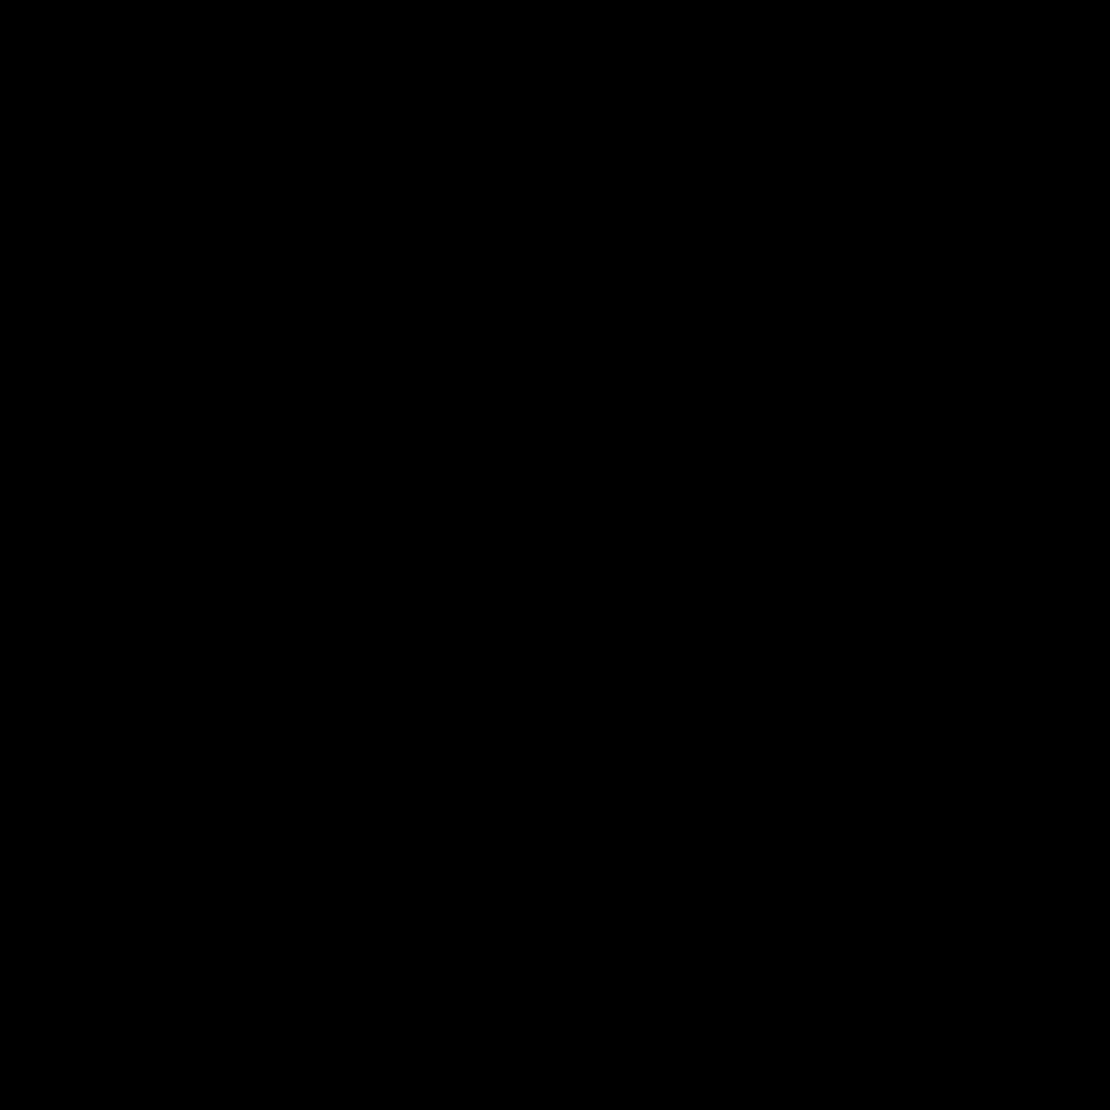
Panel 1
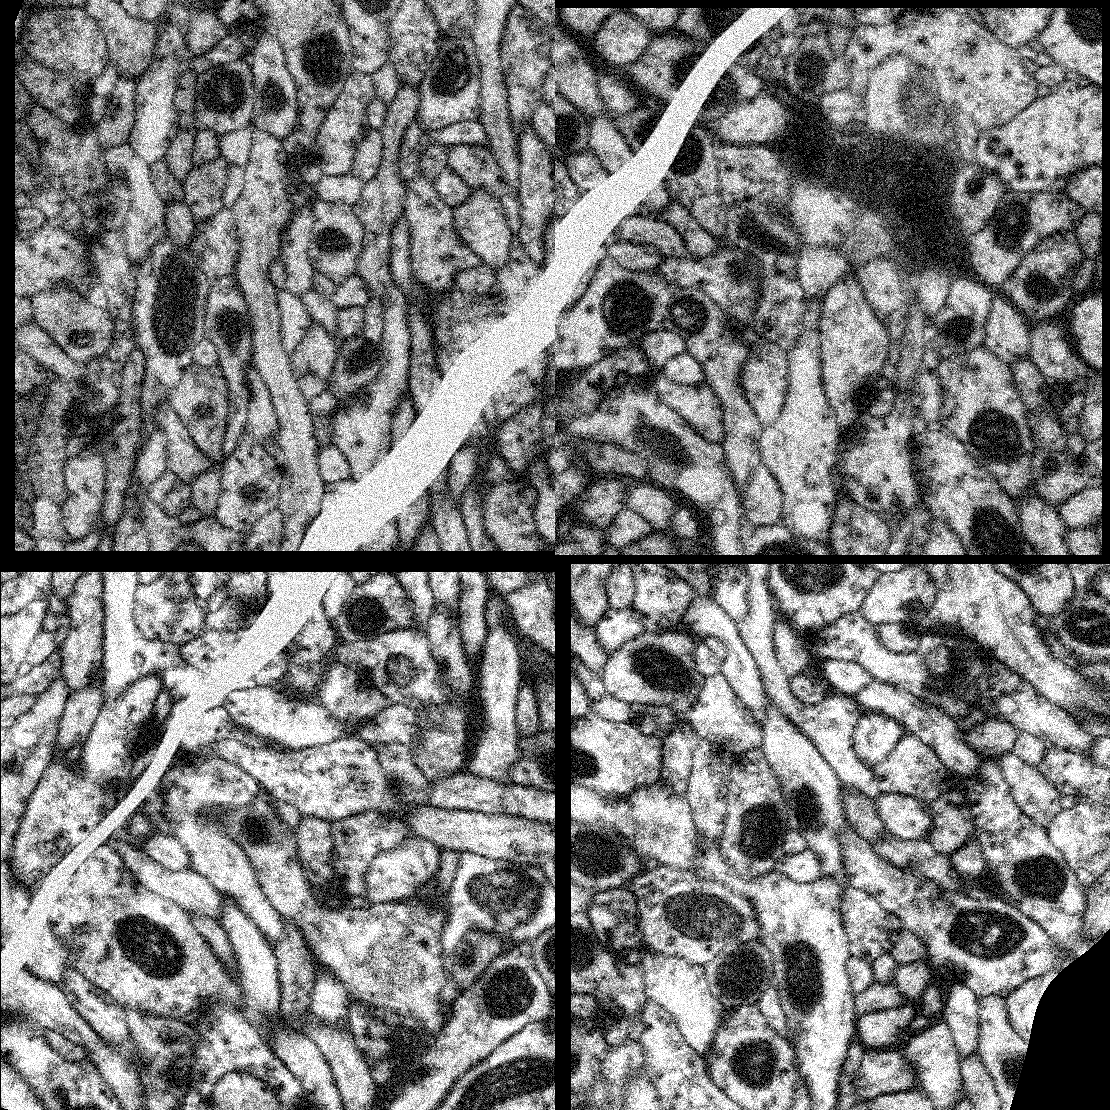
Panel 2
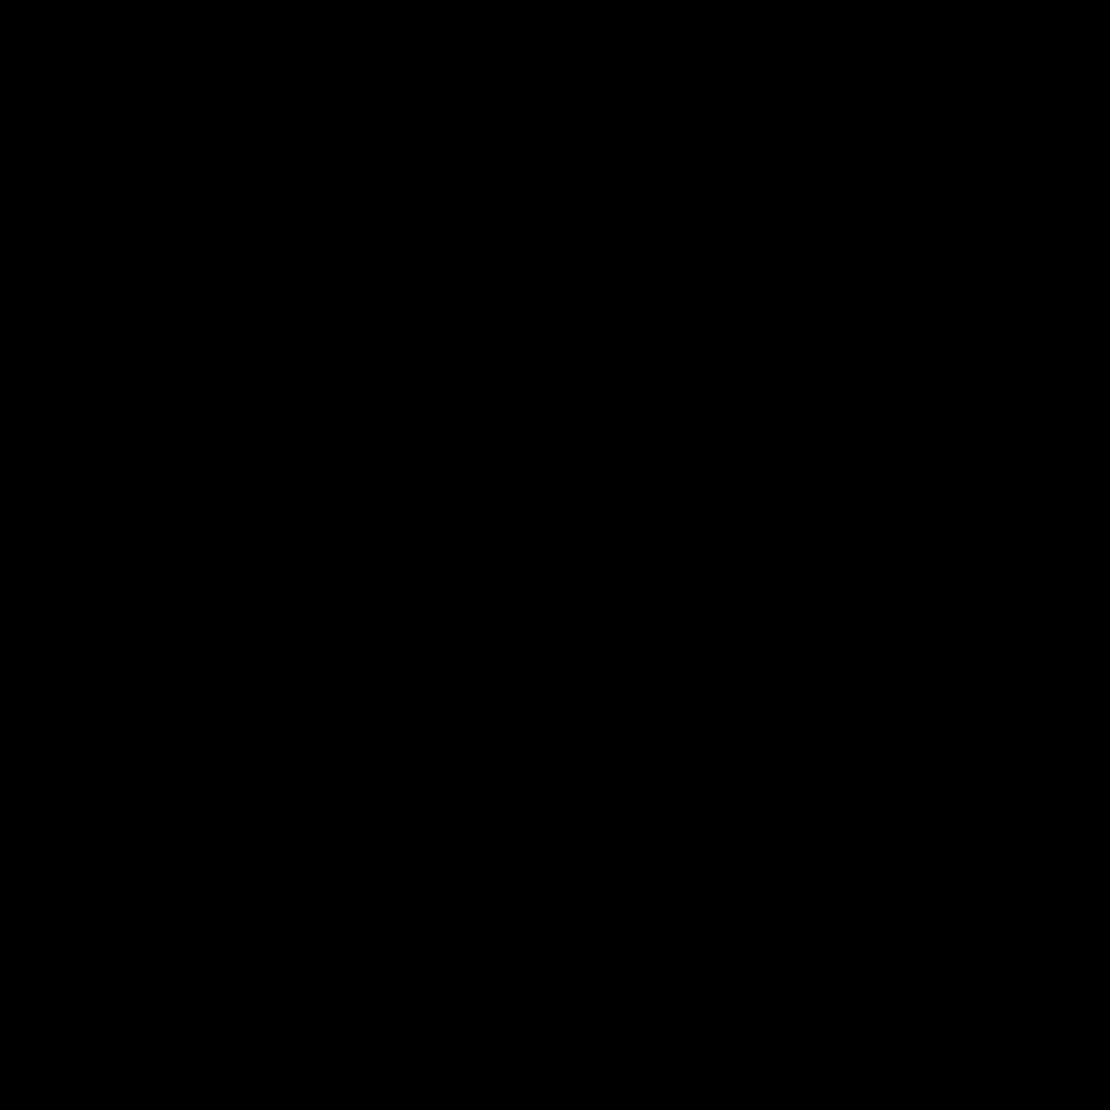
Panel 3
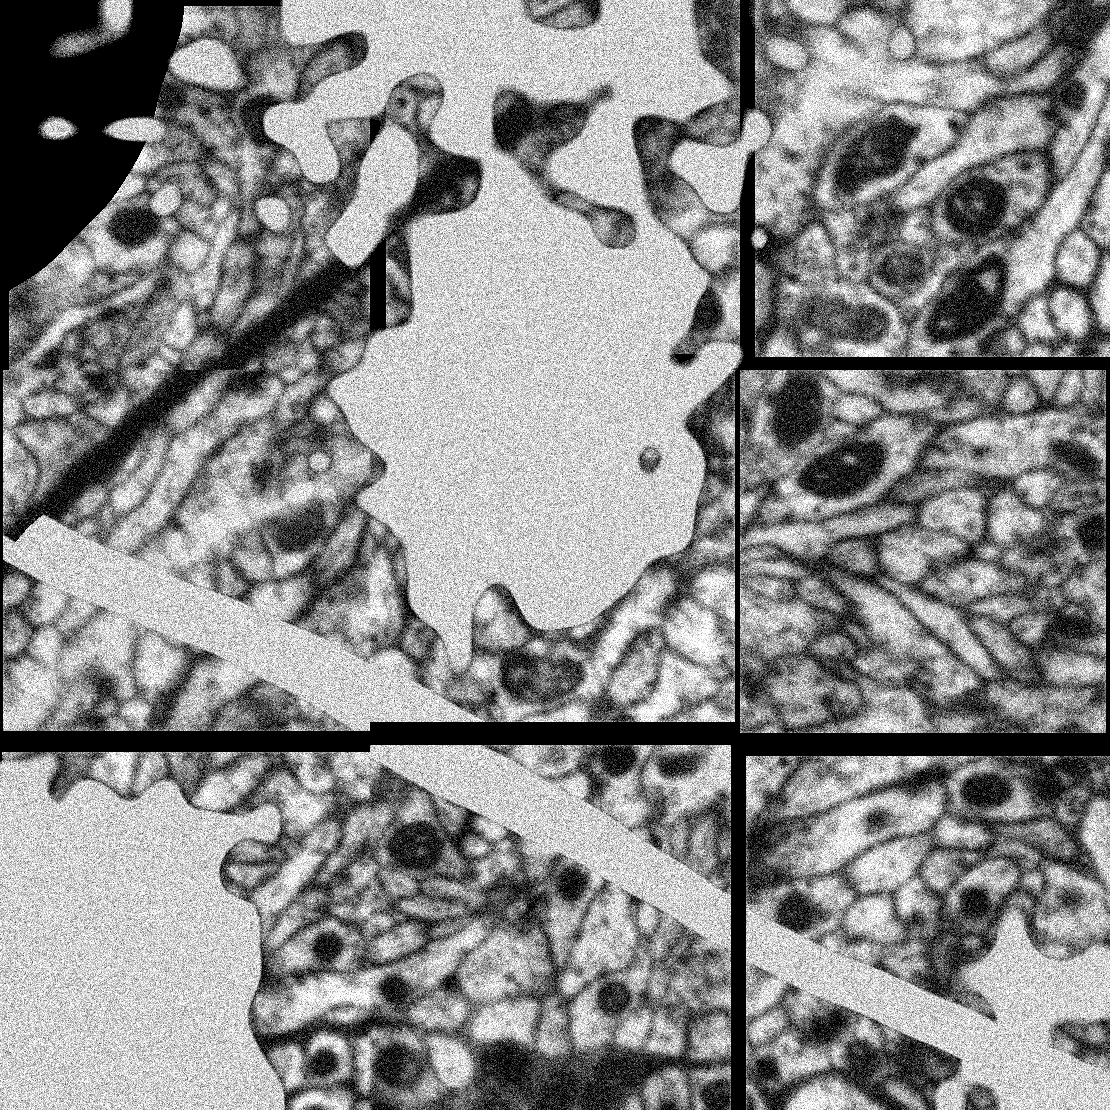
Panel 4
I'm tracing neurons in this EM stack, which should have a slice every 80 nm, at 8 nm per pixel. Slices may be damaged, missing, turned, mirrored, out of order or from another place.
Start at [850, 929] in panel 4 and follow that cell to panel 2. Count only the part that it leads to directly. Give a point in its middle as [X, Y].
[1056, 476]

